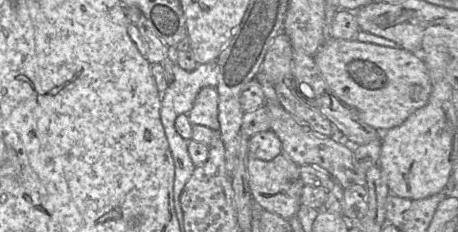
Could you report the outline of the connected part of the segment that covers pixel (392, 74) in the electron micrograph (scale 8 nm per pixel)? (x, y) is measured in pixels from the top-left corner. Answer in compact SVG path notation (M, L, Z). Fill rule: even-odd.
M328 38L314 59L334 95L356 109L366 124L383 133L425 106L432 92L425 62L403 48Z

